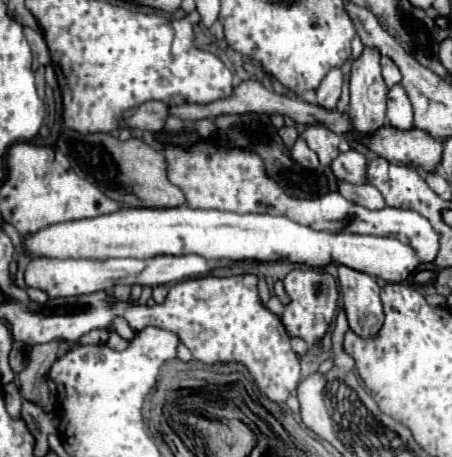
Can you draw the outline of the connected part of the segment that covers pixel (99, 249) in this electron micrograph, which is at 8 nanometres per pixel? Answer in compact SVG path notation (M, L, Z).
M180 205L178 209L118 209L108 215L66 221L40 229L34 237L24 239L24 247L36 257L74 257L74 259L112 259L154 255L198 253L206 259L228 261L292 261L310 267L324 267L330 261L350 265L388 283L408 281L420 267L416 251L392 237L370 237L354 233L326 233L298 225L284 215L240 215L228 211L200 211Z

